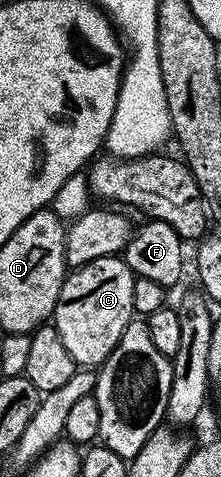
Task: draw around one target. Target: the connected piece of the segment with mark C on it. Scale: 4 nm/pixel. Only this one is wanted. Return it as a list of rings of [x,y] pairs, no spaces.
[[[120,254],[99,257],[82,267],[74,267],[66,274],[59,289],[59,301],[53,310],[51,325],[59,333],[67,353],[78,368],[97,369],[119,345],[123,329],[135,317],[135,276]]]

